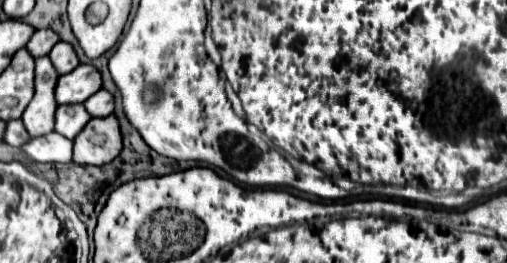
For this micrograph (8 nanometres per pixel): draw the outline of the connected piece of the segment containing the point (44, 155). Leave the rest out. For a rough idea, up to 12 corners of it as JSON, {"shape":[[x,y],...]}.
{"shape":[[34,137],[20,149],[40,163],[70,163],[72,139]]}

